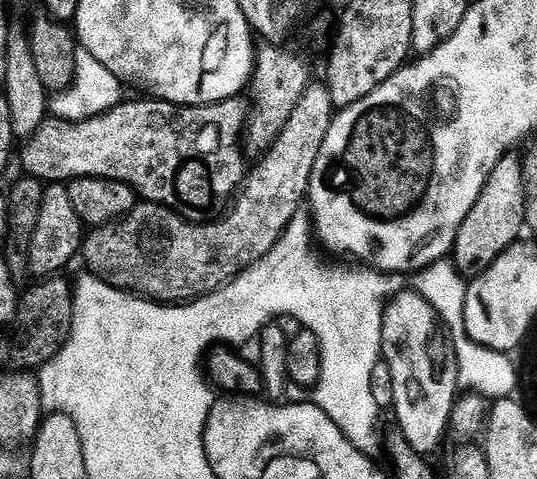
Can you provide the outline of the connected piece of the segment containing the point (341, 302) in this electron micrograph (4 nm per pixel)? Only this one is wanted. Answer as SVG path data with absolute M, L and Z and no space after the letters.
M298 212L288 223L271 251L260 258L257 263L269 263L269 299L277 295L277 303L293 307L290 318L299 322L302 328L315 333L318 351L321 354L320 379L311 391L312 402L323 409L353 444L365 454L374 454L379 445L379 433L375 425L381 416L371 391L375 369L382 356L382 323L387 304L392 296L390 279L384 272L369 267L347 269L325 263L315 252L315 229L312 216Z

